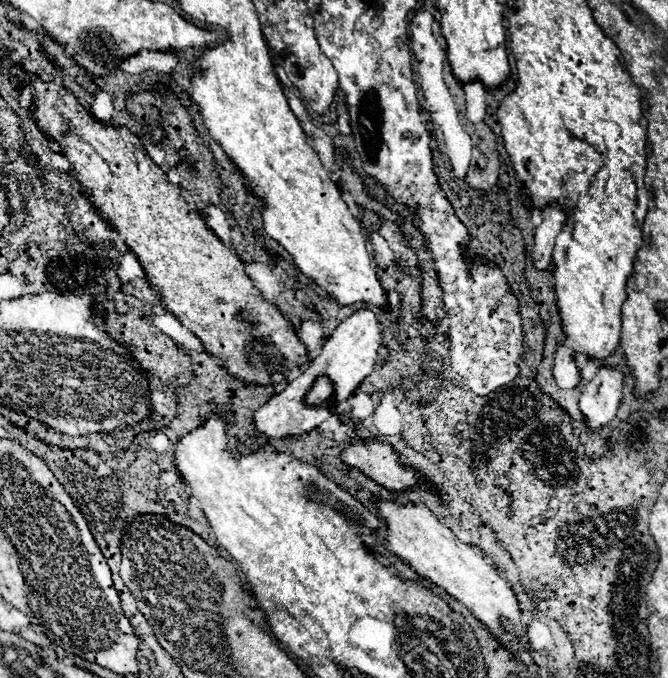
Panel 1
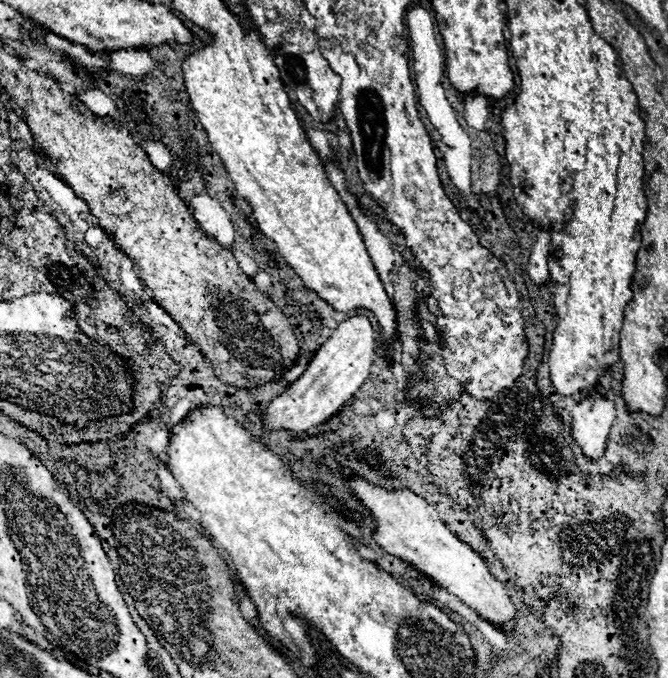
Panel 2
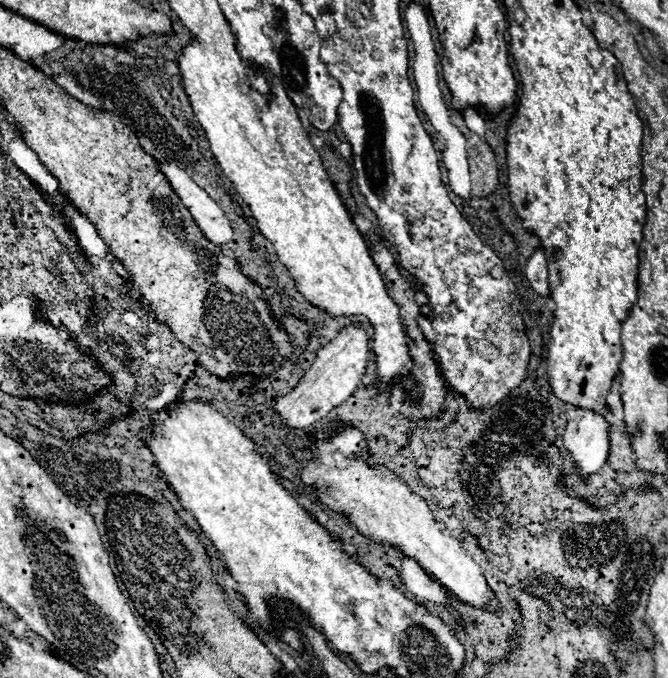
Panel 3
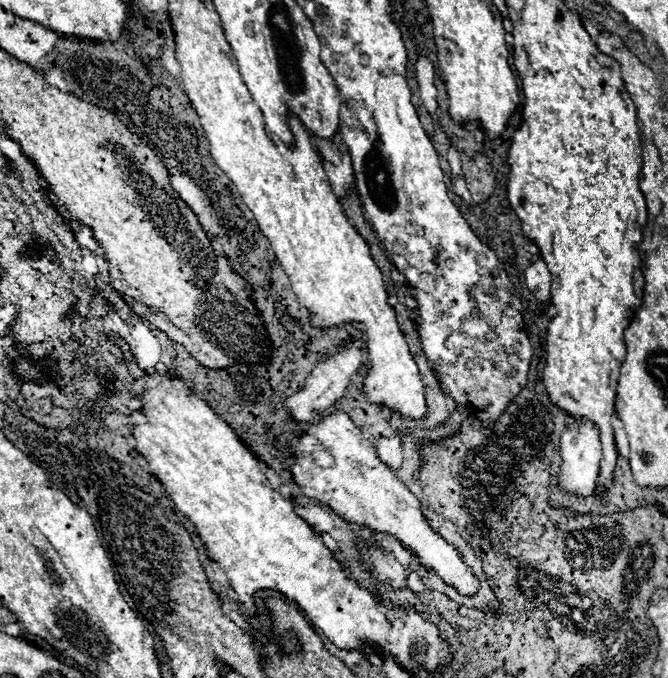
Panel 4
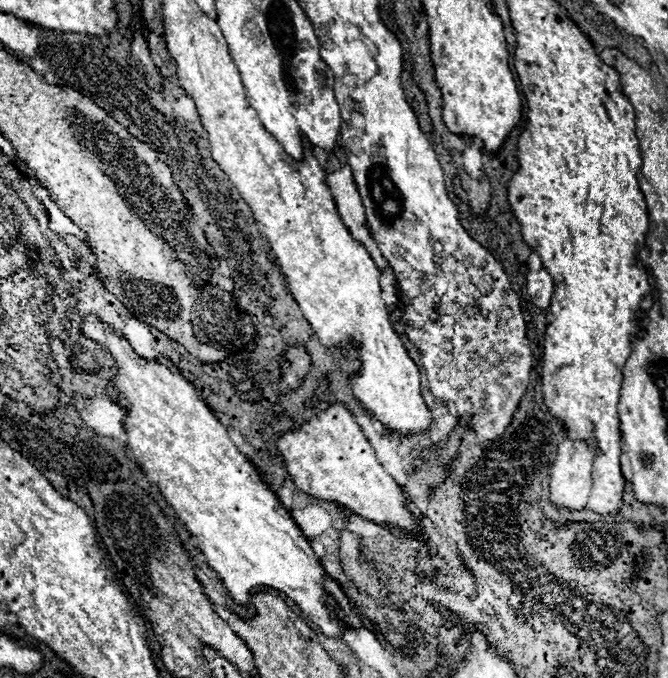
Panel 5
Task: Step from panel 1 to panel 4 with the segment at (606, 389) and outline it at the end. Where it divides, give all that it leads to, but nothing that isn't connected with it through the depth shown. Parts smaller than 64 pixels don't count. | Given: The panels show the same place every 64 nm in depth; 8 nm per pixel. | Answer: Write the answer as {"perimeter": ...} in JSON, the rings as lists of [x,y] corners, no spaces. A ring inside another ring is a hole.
{"perimeter":[[[584,418],[584,424],[578,426],[576,422],[568,422],[568,428],[560,436],[560,470],[556,474],[556,482],[562,490],[572,494],[574,498],[586,498],[594,492],[594,484],[598,478],[600,470],[600,456],[602,456],[602,446],[598,438],[596,426]]]}

